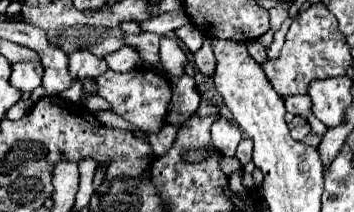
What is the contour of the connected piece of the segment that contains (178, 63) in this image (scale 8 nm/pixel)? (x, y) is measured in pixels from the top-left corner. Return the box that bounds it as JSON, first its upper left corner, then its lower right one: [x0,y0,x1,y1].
[160,38,188,78]

